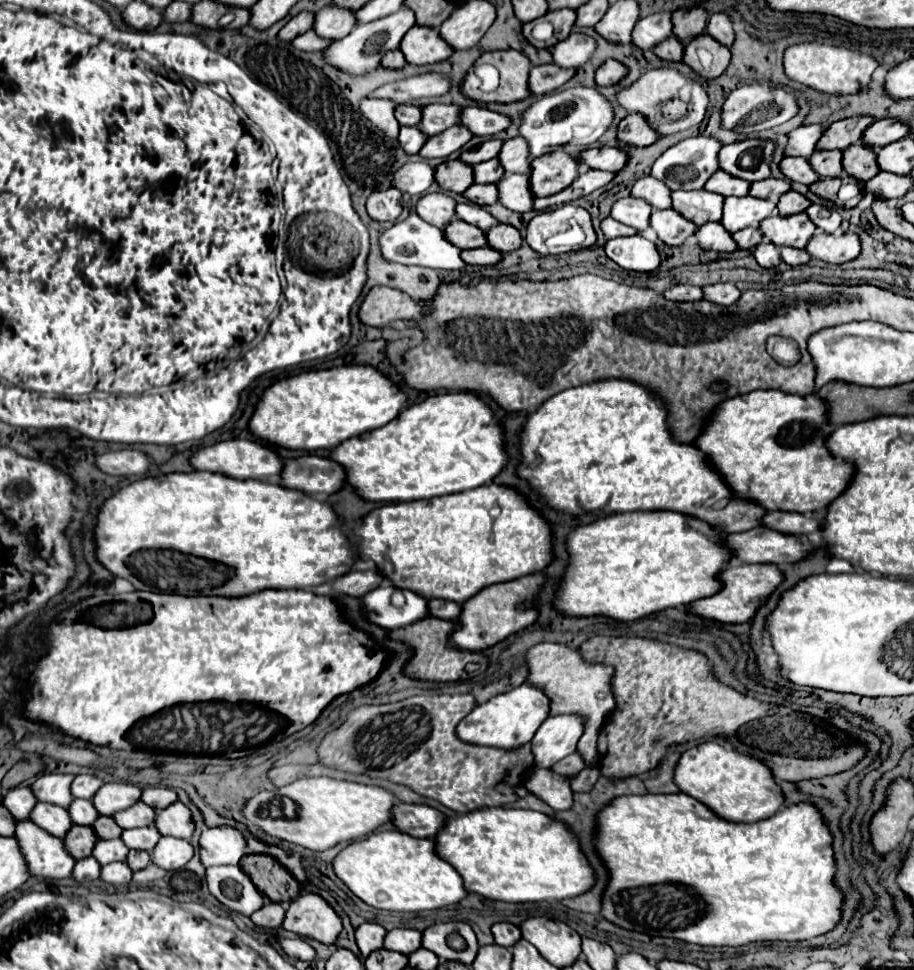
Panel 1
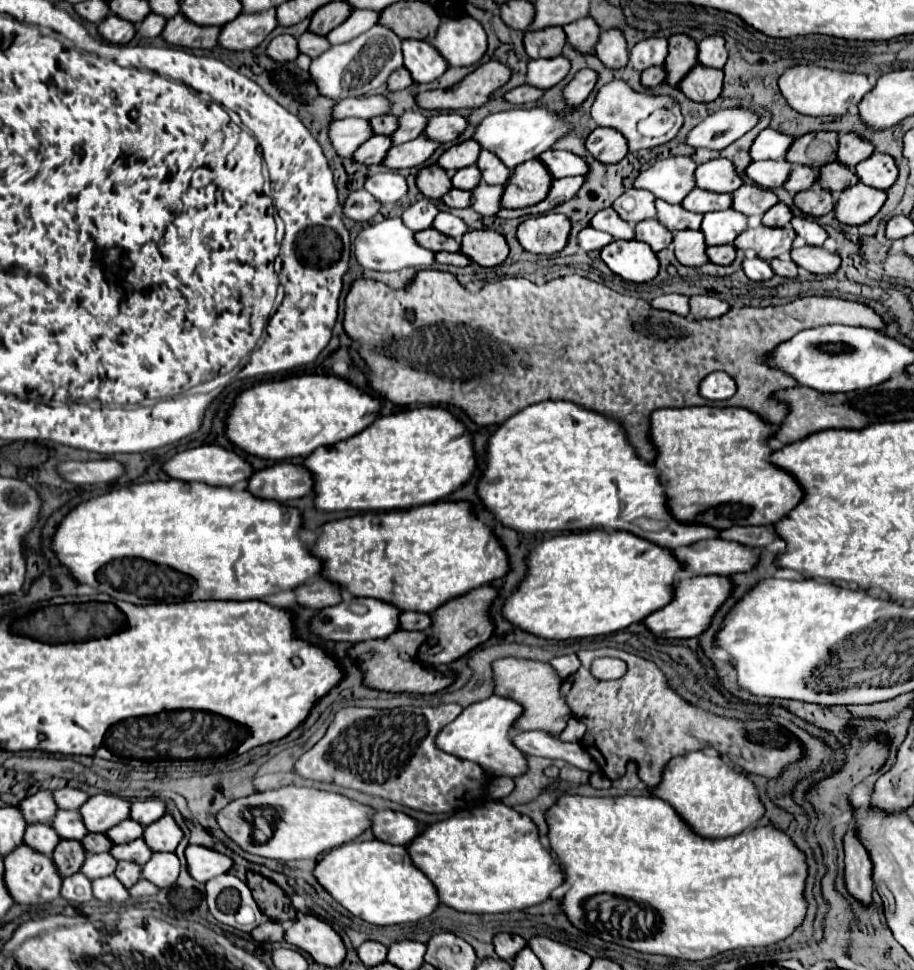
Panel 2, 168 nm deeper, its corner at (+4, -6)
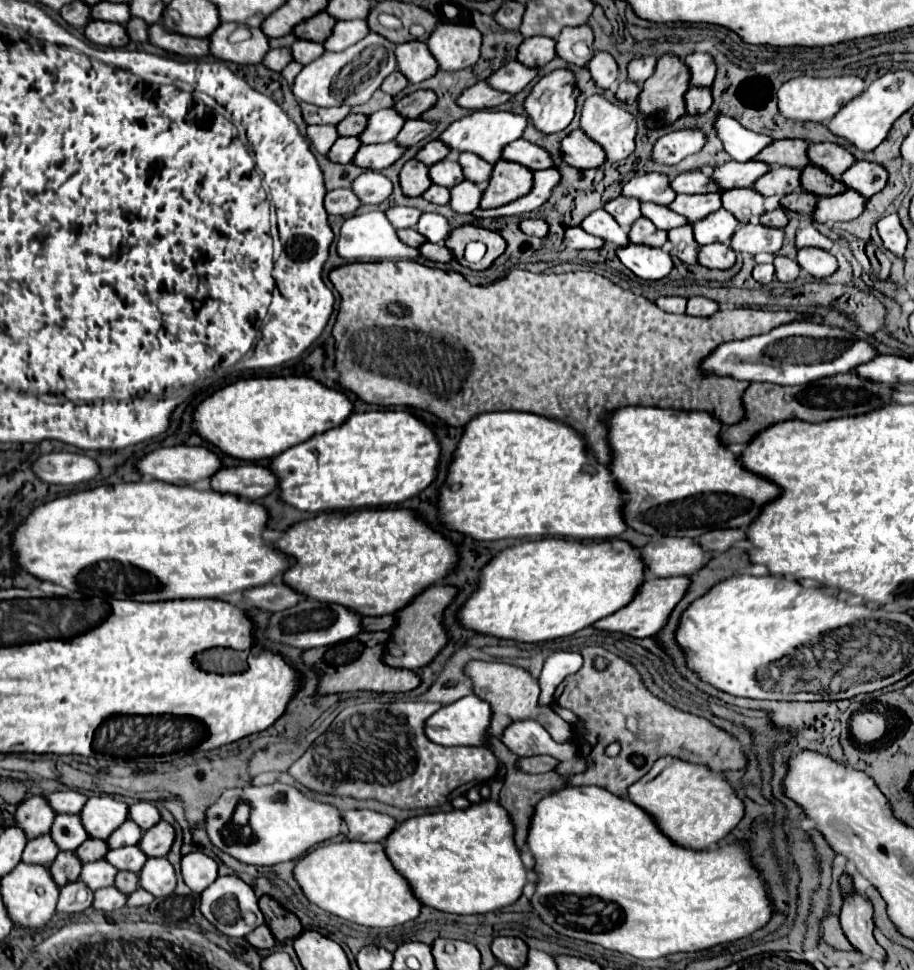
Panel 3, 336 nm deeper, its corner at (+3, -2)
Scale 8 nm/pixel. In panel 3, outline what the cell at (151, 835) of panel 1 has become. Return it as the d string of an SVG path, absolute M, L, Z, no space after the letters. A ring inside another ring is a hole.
M122 846L116 850L108 850L106 860L112 862L114 866L120 866L120 870L132 870L140 872L148 856L140 850L140 846Z

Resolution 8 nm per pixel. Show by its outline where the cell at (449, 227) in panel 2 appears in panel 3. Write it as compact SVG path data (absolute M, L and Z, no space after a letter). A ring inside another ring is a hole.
M422 214L422 218L418 220L416 230L420 234L424 234L428 242L444 244L452 228L450 228L448 220L444 216L440 216L440 214Z

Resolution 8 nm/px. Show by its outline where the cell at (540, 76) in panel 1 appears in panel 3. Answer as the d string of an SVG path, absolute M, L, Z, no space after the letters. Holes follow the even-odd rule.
M478 82L472 88L468 88L460 98L458 104L470 110L482 110L482 108L494 108L500 106L504 102L508 102L512 98L512 94L494 90L490 84L486 82Z

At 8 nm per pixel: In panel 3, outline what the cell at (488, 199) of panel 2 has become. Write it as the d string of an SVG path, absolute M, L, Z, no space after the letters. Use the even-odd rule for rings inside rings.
M468 180L460 182L450 192L452 192L450 206L458 214L472 214L480 206L480 200L484 196L484 188L474 184L474 182L468 182Z

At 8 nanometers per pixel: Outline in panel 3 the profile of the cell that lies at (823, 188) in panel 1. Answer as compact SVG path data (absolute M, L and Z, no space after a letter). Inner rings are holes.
M794 192L794 194L788 194L780 200L780 204L788 210L794 210L794 212L800 212L800 214L812 214L816 210L816 196L810 194L810 192Z

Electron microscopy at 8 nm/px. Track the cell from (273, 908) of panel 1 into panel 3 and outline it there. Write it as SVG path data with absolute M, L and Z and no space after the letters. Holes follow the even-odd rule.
M266 924L254 928L254 930L246 936L246 940L248 940L254 948L266 948L266 950L270 950L270 948L276 946L276 938L272 936L272 932L270 932L270 928L268 928Z

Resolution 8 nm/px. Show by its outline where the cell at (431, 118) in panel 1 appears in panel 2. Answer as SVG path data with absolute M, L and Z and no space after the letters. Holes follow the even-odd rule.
M419 112L401 114L399 116L399 126L391 136L393 144L403 144L403 142L409 142L409 140L421 136L423 130L425 130L425 122L427 122L427 118Z

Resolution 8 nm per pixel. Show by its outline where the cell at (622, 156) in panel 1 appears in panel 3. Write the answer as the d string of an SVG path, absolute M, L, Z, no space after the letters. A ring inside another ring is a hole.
M520 138L518 142L512 142L510 146L506 146L506 158L504 160L512 160L518 162L530 170L546 170L546 168L554 168L554 160L552 156L538 144L532 144L524 138Z

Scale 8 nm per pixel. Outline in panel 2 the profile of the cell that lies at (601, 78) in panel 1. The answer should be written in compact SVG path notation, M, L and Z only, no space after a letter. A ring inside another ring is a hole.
M579 70L573 80L563 88L563 100L569 108L577 108L581 102L585 102L585 98L591 94L593 86L597 82L597 74L593 70Z

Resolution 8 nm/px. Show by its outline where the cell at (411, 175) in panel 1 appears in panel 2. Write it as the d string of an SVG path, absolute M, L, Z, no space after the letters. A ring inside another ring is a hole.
M383 172L365 180L365 190L377 198L377 202L397 202L407 194L407 182L397 172Z

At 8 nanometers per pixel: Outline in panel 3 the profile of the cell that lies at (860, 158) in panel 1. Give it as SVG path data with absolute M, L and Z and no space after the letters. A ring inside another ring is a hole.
M810 164L804 168L802 186L804 186L804 190L808 190L816 196L834 196L834 194L842 194L844 190L848 190L842 180L832 178L826 170L822 170L816 164Z

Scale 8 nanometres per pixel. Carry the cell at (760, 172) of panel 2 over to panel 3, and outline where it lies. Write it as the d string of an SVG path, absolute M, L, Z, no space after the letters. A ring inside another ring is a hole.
M750 160L750 162L728 162L726 166L714 168L712 178L722 186L722 190L754 186L754 182L772 170L770 164Z

